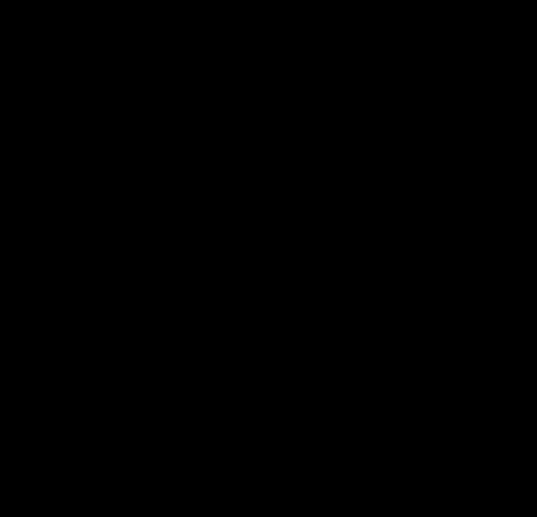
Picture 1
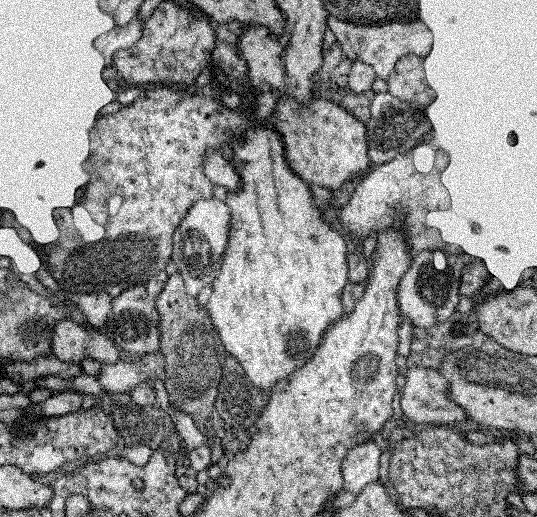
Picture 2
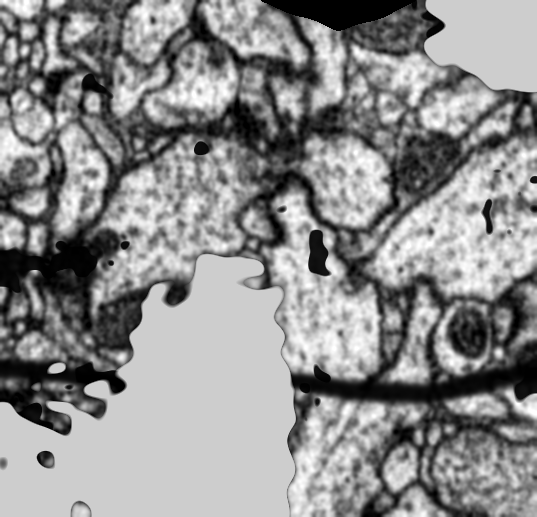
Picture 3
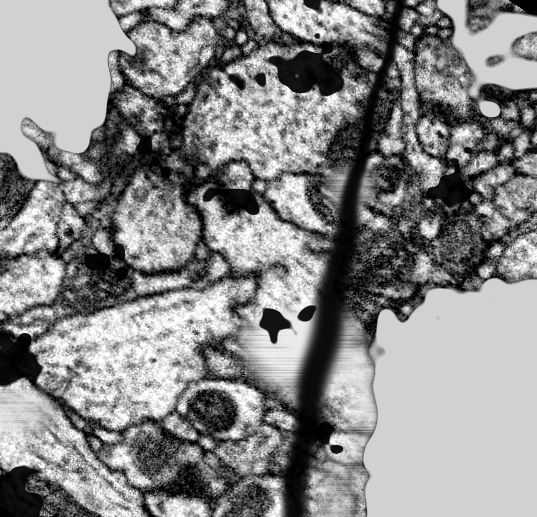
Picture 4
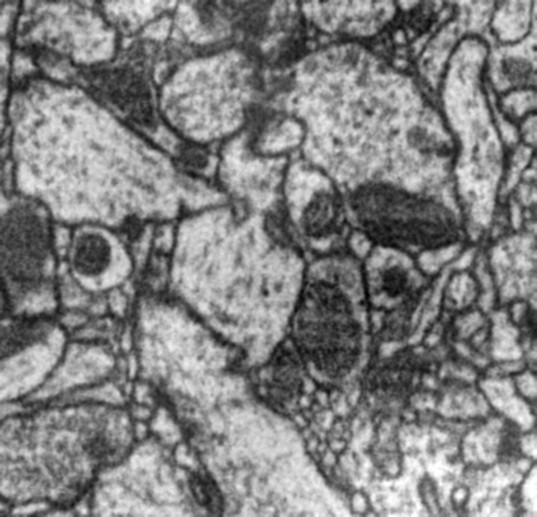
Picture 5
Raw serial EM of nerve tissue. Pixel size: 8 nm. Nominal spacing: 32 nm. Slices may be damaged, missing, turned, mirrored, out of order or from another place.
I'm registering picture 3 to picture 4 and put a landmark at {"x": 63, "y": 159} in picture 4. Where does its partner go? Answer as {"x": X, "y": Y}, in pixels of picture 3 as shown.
{"x": 337, "y": 56}

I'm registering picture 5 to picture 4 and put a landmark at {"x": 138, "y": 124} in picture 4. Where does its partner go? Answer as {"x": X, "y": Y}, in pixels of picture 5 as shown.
{"x": 273, "y": 22}

